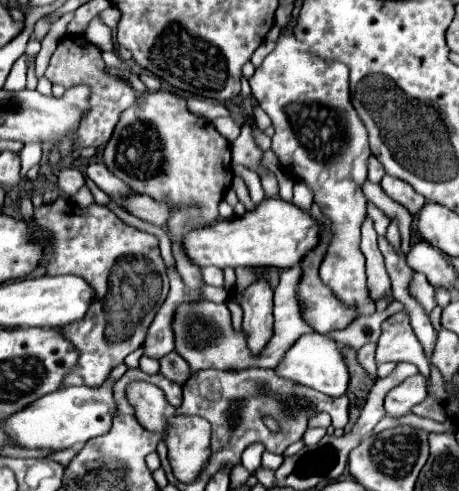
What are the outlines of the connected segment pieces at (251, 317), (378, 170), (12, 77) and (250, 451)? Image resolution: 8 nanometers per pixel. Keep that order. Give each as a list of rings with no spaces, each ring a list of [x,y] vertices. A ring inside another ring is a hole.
[[[266,280],[250,284],[240,298],[244,310],[242,330],[248,336],[248,348],[258,354],[272,336],[272,286]]]
[[[370,156],[370,160],[368,160],[368,180],[374,182],[374,184],[378,184],[384,174],[386,174],[386,172],[384,172],[382,164],[380,164],[374,156]]]
[[[20,56],[18,62],[12,66],[8,78],[6,78],[6,84],[4,84],[4,90],[10,90],[10,92],[16,92],[16,90],[22,90],[24,84],[26,84],[26,72],[28,72],[28,56]]]
[[[248,446],[242,454],[242,466],[248,470],[248,472],[254,472],[258,470],[260,466],[260,456],[262,456],[262,446]]]

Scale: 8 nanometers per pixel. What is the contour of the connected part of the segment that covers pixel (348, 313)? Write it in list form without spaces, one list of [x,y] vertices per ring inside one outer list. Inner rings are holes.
[[[320,238],[318,246],[314,248],[316,252],[316,264],[314,264],[314,252],[306,254],[304,260],[300,262],[302,266],[302,276],[300,276],[300,282],[298,282],[298,300],[300,300],[300,306],[302,306],[302,318],[308,322],[308,326],[318,332],[318,334],[330,334],[334,330],[340,330],[340,328],[346,328],[350,322],[352,322],[352,308],[340,304],[340,300],[336,300],[336,296],[332,294],[330,288],[326,288],[318,276],[318,266],[326,254],[326,246],[328,246],[328,240]]]

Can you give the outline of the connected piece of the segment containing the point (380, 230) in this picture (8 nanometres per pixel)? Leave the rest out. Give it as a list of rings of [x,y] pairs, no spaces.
[[[368,204],[368,216],[374,220],[374,230],[376,230],[376,234],[378,236],[384,236],[386,234],[386,228],[388,228],[388,218],[376,208],[376,206],[372,206],[372,204]]]

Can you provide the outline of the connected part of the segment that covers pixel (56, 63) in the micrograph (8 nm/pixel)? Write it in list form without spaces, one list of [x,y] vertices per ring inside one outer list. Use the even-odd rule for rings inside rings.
[[[66,36],[58,42],[48,68],[44,72],[44,76],[52,82],[52,84],[62,84],[62,86],[80,86],[86,84],[90,88],[90,98],[88,98],[88,112],[84,114],[84,118],[80,118],[80,124],[76,128],[76,144],[80,148],[86,146],[102,146],[110,140],[122,112],[130,106],[136,104],[136,92],[134,88],[130,88],[128,82],[120,80],[118,76],[112,76],[102,60],[102,50],[98,46],[94,46],[92,42],[88,42],[84,36]]]

